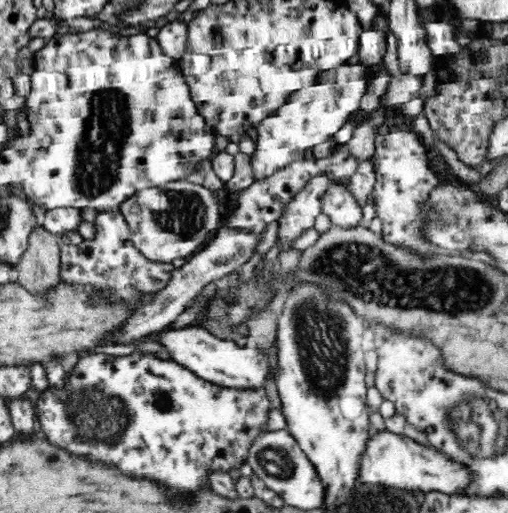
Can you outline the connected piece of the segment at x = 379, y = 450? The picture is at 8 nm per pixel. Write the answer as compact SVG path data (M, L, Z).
M390 431L378 435L371 434L360 468L361 484L401 489L413 497L417 492L423 492L425 495L441 493L449 497L471 496L472 488L469 486L475 481L476 476L469 470L468 464L451 458L446 452L429 443L419 444L405 435Z

